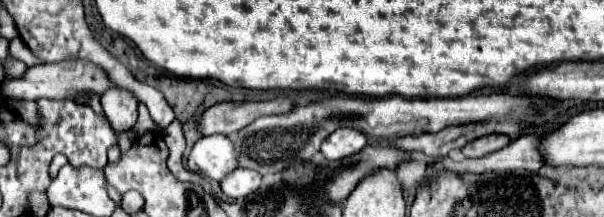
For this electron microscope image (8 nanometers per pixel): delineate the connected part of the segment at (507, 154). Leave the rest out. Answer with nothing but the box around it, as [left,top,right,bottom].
[425,134,543,182]

